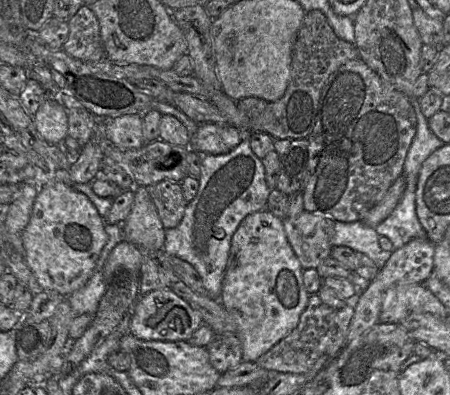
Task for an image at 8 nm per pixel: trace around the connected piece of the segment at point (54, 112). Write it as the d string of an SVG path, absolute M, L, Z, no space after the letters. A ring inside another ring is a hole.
M47 97L32 117L37 132L49 143L63 143L68 135L68 112L63 104Z

